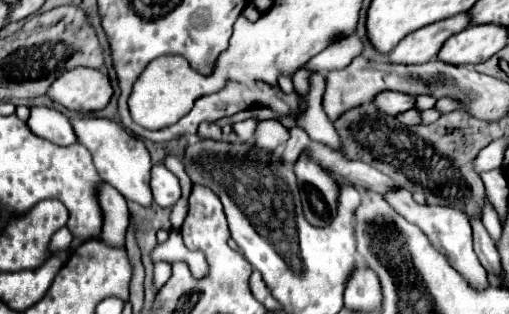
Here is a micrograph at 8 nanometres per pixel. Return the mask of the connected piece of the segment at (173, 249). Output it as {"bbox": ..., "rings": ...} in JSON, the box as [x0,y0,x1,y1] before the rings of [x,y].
{"bbox":[151,230,187,264],"rings":[[[171,230],[167,242],[157,244],[157,246],[151,250],[153,262],[173,264],[173,262],[177,262],[177,260],[185,260],[185,256],[187,256],[187,248],[185,248],[185,244],[183,244],[183,240],[181,240],[179,230]]]}

